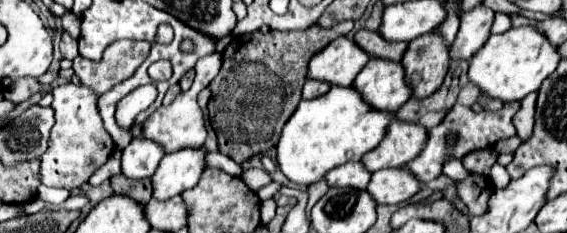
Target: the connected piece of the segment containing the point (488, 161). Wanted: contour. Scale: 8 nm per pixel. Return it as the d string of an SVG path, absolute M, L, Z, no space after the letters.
M487 147L487 149L481 149L481 151L467 153L461 161L463 161L463 165L465 165L467 171L475 171L479 175L489 175L489 169L493 167L497 155L499 153L493 147Z

